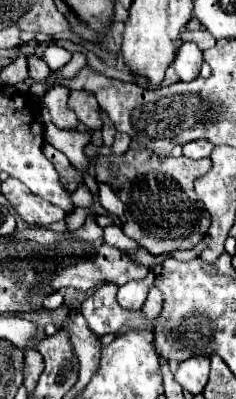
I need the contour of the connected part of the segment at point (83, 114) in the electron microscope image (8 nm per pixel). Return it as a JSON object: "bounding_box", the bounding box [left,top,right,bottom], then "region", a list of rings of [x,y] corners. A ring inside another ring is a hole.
{"bounding_box":[68,90,102,130],"region":[[[72,90],[68,106],[76,112],[78,120],[88,126],[90,130],[100,130],[102,128],[102,116],[100,116],[100,106],[96,102],[96,96],[86,90]]]}

